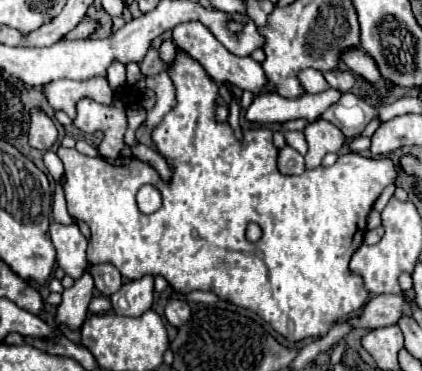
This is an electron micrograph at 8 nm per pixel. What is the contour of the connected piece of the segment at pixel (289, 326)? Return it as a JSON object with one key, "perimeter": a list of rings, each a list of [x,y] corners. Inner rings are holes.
{"perimeter":[[[179,53],[177,55],[177,63],[169,69],[169,77],[173,79],[175,83],[175,89],[177,89],[177,107],[165,115],[165,119],[161,121],[161,125],[157,125],[157,129],[153,131],[153,139],[161,151],[161,155],[165,157],[165,161],[169,165],[175,165],[175,171],[173,171],[173,181],[171,185],[165,185],[159,175],[155,173],[155,169],[151,169],[147,163],[141,163],[139,159],[135,157],[121,157],[121,159],[105,159],[105,157],[85,157],[81,155],[77,149],[63,149],[59,147],[57,155],[61,157],[63,165],[65,165],[65,175],[67,175],[67,183],[65,183],[65,199],[67,199],[67,211],[71,217],[77,217],[77,219],[83,219],[89,229],[91,229],[91,241],[89,241],[89,251],[87,251],[87,261],[89,263],[111,263],[115,265],[123,277],[127,279],[141,279],[143,275],[163,275],[167,279],[167,283],[177,291],[177,293],[183,293],[187,295],[189,291],[195,291],[195,289],[201,289],[201,291],[213,291],[217,293],[221,299],[225,301],[231,301],[239,307],[245,307],[245,309],[251,309],[255,311],[259,317],[263,317],[277,333],[281,333],[283,337],[291,339],[291,341],[301,341],[305,337],[311,337],[311,335],[325,335],[331,327],[333,321],[339,321],[355,311],[359,311],[365,301],[369,299],[369,293],[363,289],[363,283],[359,277],[355,275],[349,275],[349,259],[351,255],[355,253],[355,249],[363,243],[363,235],[365,235],[365,227],[367,227],[367,215],[373,207],[373,203],[377,201],[377,197],[381,195],[381,191],[395,183],[397,181],[397,165],[387,159],[387,157],[379,157],[379,159],[373,159],[373,157],[363,157],[359,153],[345,153],[337,159],[335,165],[331,167],[317,167],[313,171],[303,171],[301,175],[281,175],[279,169],[277,169],[277,149],[273,147],[273,135],[267,127],[259,127],[259,129],[247,129],[243,131],[243,143],[237,141],[233,137],[233,131],[227,123],[215,123],[213,115],[215,115],[215,99],[217,99],[217,85],[209,79],[209,75],[205,73],[205,69],[195,61],[191,59],[189,55],[185,53]],[[143,185],[153,185],[155,189],[159,189],[161,197],[163,197],[163,207],[151,215],[143,215],[139,213],[137,209],[137,203],[135,203],[135,195],[137,191],[143,187]],[[249,223],[257,223],[261,225],[263,229],[263,237],[259,243],[249,243],[245,239],[245,229]]]}

